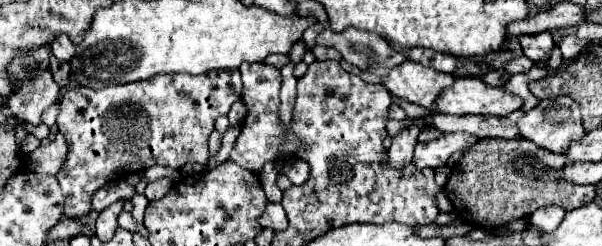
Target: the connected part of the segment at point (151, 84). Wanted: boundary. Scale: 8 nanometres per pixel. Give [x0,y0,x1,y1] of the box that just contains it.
[56,69,242,219]

